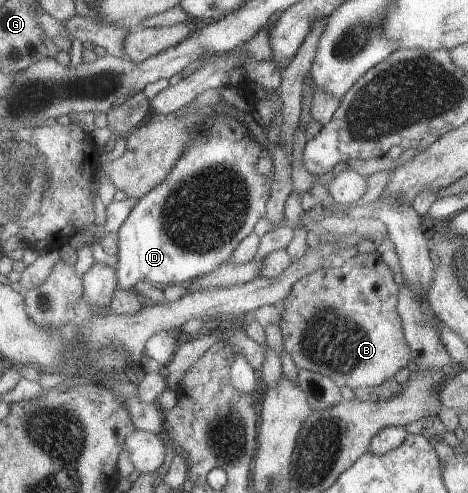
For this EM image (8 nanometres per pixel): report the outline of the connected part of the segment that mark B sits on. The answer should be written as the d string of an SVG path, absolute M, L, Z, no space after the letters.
M370 252L355 254L345 259L340 267L323 267L298 278L282 301L284 310L279 324L283 348L296 367L328 376L338 388L344 386L353 391L355 388L378 386L406 366L411 360L411 352L404 340L402 323L396 310L398 286L392 275L380 255Z

